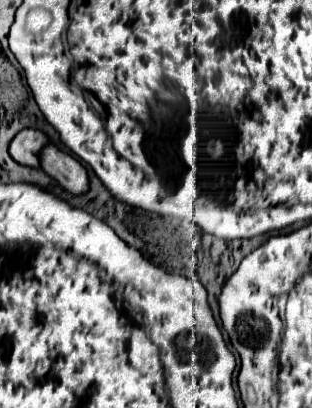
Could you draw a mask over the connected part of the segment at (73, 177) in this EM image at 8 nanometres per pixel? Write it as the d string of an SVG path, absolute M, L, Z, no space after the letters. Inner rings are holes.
M52 143L44 145L40 151L40 167L74 195L80 195L88 189L86 169L72 155L58 151L58 147Z

